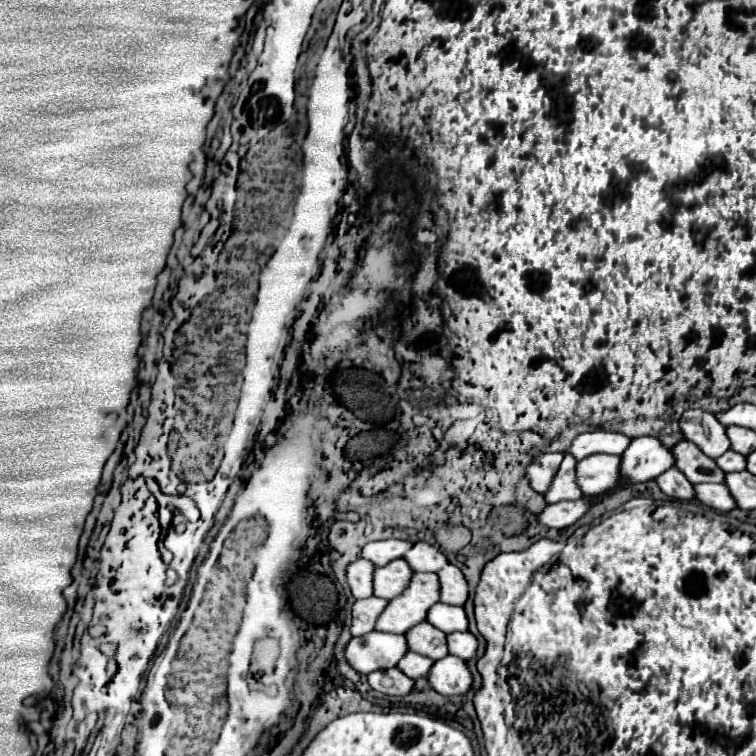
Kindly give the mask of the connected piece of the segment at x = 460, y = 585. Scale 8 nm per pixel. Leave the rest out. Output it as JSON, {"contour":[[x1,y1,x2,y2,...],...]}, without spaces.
{"contour":[[445,565,439,573,439,601,447,605,463,605,467,601,467,581,459,567]]}

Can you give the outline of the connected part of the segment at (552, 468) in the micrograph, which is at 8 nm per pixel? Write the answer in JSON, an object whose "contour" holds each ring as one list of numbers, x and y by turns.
{"contour":[[539,453,537,457,533,457,533,461,525,469,525,479,529,481,529,487,537,493,547,491,553,475,559,469,561,459,563,453]]}

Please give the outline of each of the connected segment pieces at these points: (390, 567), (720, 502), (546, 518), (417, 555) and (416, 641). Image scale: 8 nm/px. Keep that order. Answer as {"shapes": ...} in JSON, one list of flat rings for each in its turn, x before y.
{"shapes":[[[403,559,391,561,385,567,377,567,373,577,373,595,383,599,397,597,409,585,409,579,411,567]],[[699,483,699,485,693,485,693,489,695,489,695,499,699,503,703,503,703,505,719,511,719,513,727,513,727,511,737,507,725,485]],[[585,497,577,501,561,501,555,505,547,505,539,515,537,521,543,527,553,527,553,529,567,529,573,525,577,519,581,519,589,511,589,503]],[[415,543,405,555,403,559,413,567,413,571,437,571,441,565,447,563,447,557,441,553,441,549,437,549,435,545,429,543]],[[421,621,419,625,413,625,407,635,407,647,409,651,415,651,419,655,425,655,433,661,439,661,441,657,447,655,447,641,445,633,435,629,431,623]]]}

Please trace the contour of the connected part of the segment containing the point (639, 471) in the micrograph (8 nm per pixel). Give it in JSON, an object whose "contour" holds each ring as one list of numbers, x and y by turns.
{"contour":[[655,437,631,439,631,445,621,455,621,485,605,495,589,497,591,503,599,503,603,497,613,495,619,489,631,487,635,483,645,483,655,479,659,473,673,467,673,455,669,447,661,445]]}

